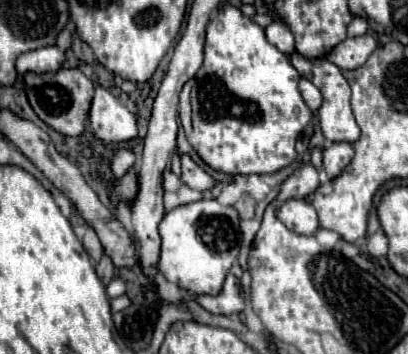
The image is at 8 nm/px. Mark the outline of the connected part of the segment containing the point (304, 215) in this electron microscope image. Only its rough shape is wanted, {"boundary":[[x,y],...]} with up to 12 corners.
{"boundary":[[287,200],[277,216],[295,234],[313,236],[319,216],[309,200]]}

